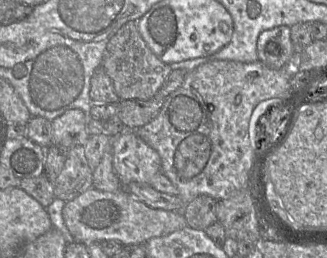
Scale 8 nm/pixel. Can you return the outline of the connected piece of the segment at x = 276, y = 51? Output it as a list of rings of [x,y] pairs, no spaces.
[[[278,26],[263,31],[257,40],[258,60],[273,70],[280,70],[294,60],[290,27]]]

